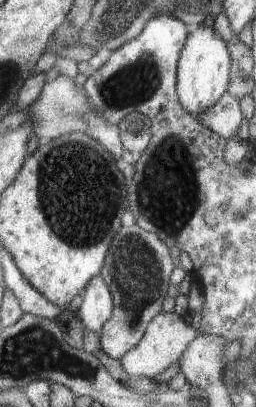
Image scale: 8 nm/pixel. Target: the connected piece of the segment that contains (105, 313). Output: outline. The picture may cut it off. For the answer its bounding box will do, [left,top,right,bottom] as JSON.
[79,274,114,332]

